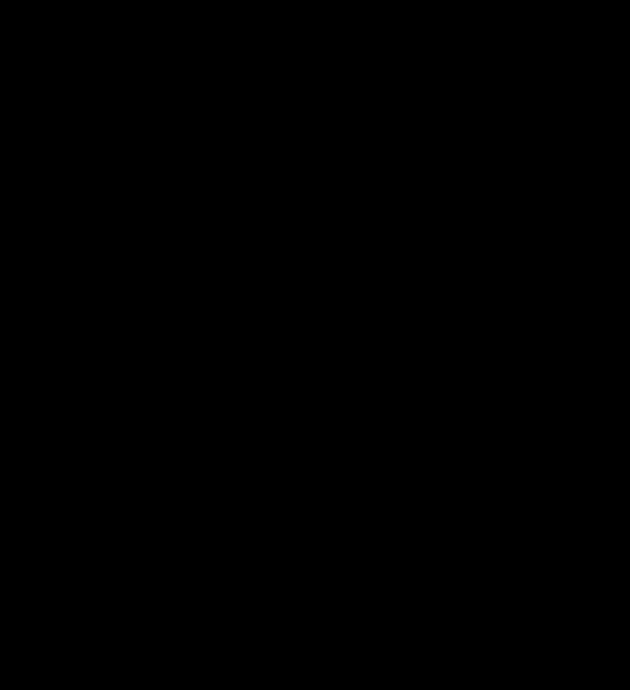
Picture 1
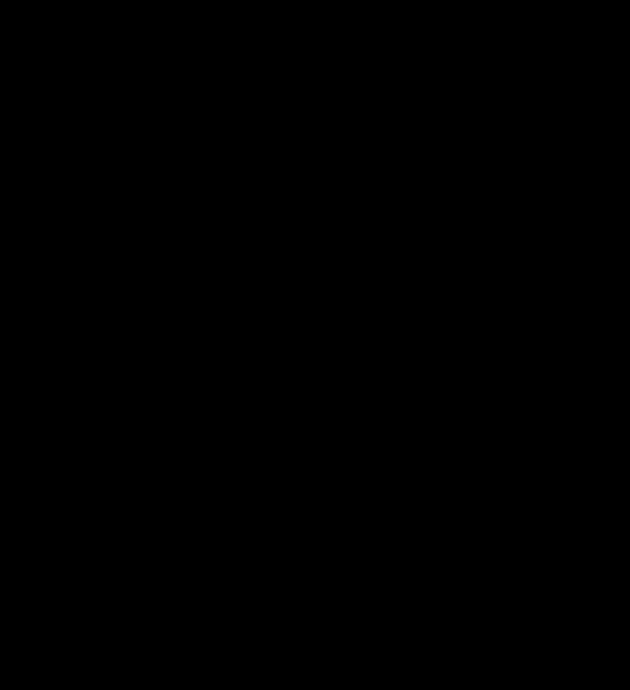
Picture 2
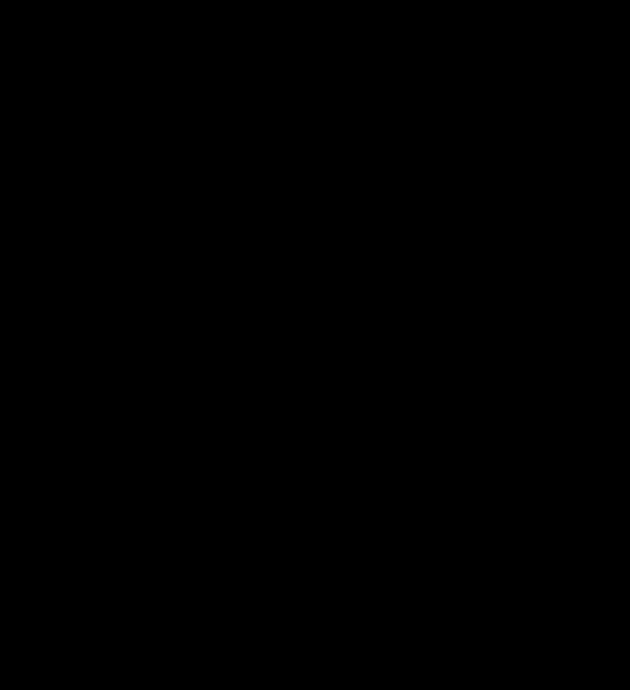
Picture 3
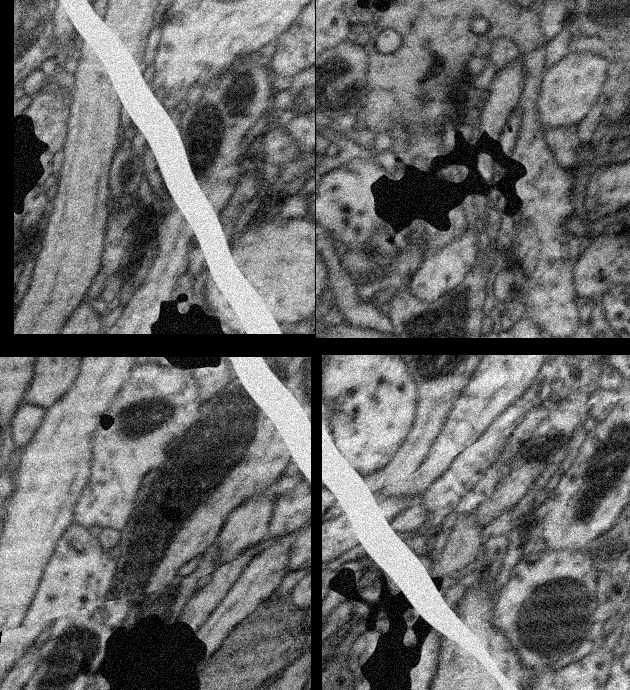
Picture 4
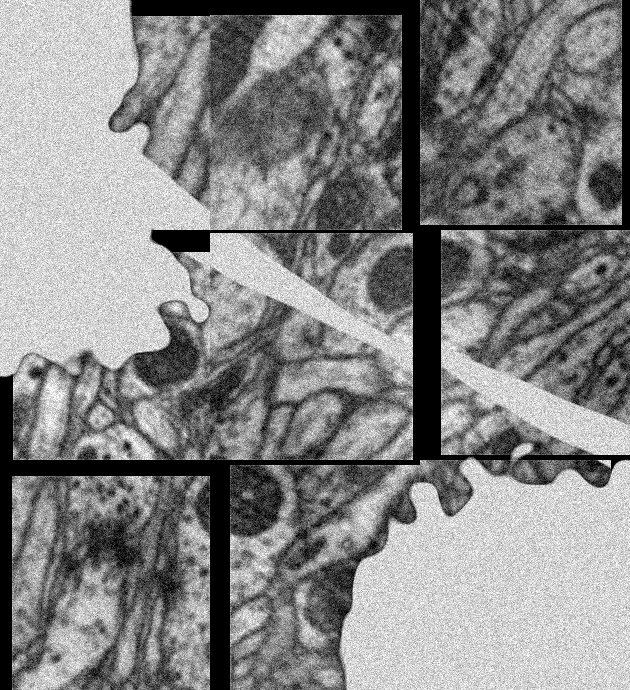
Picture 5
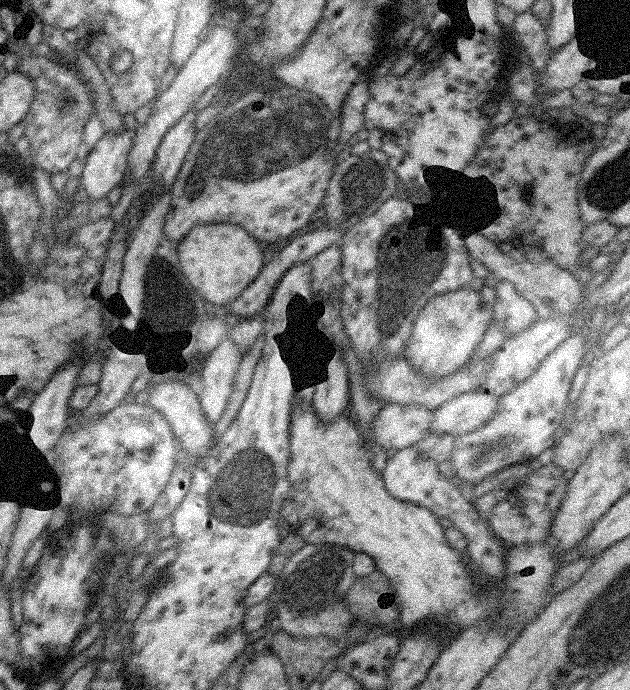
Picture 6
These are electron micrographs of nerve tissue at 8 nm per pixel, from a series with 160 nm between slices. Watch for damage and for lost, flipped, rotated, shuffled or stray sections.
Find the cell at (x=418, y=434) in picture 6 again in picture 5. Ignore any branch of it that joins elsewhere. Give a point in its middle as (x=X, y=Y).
(x=371, y=426)

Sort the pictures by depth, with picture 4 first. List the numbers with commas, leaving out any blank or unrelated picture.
4, 5, 6

